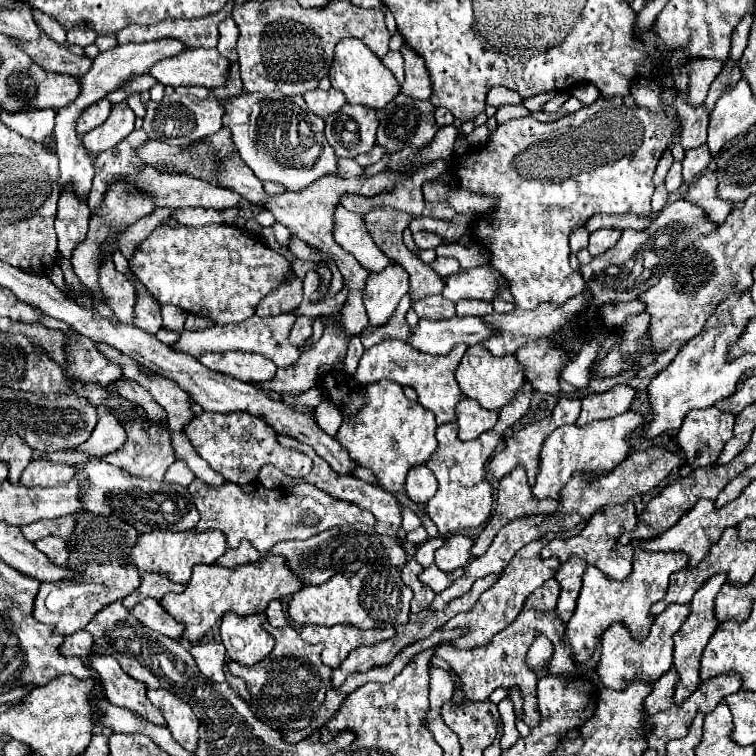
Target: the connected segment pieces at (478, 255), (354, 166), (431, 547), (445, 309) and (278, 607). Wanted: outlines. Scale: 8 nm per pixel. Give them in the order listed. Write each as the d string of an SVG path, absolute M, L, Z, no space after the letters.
M443 244L435 248L437 256L453 256L459 260L461 268L473 268L473 266L481 266L487 264L487 252L479 246L479 244L471 244L471 246L461 246L461 244Z
M339 158L339 164L337 164L337 176L339 178L359 178L361 174L363 174L363 168L355 160Z
M431 538L431 540L427 540L427 542L423 542L421 544L421 548L417 550L417 554L415 554L415 558L417 558L417 562L423 566L423 568L429 568L431 564L433 564L433 552L439 548L439 538Z
M431 296L423 298L423 302L415 302L413 310L419 318L427 320L447 320L455 316L455 304L447 302L443 296Z
M273 600L269 603L265 610L265 615L273 627L281 628L288 625L282 604L279 600Z

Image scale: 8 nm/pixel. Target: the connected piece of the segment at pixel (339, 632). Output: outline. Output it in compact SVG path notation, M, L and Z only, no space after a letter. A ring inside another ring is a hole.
M309 624L301 628L301 638L309 644L321 642L323 654L321 660L329 668L339 668L341 662L347 658L347 654L359 646L371 646L383 640L389 640L395 636L395 630L359 630L355 626L337 624L337 626L315 626Z

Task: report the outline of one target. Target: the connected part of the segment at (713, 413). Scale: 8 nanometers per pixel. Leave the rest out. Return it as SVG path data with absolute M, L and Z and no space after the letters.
M715 406L705 408L705 410L691 410L677 432L677 444L687 456L687 462L683 464L679 474L687 476L693 472L693 468L703 468L703 466L713 464L717 456L721 454L725 442L733 436L733 422L735 422L735 416L731 412L723 412Z

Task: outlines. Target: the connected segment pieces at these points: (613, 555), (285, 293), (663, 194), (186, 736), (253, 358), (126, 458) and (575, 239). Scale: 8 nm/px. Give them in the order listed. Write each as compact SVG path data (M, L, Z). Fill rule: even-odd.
M625 502L623 506L607 506L587 522L587 526L573 538L569 540L553 540L541 550L541 558L559 558L559 562L567 562L571 556L583 558L587 564L597 566L605 576L613 580L623 580L631 574L631 564L633 564L633 548L631 546L619 546L617 538L625 532L635 530L637 514L633 508L633 502Z
M293 278L291 284L283 284L279 286L279 290L273 290L271 294L267 294L267 298L259 302L255 314L257 316L275 316L275 314L291 312L299 308L301 300L303 300L303 282L299 278Z
M659 184L653 192L653 202L651 202L651 208L653 208L653 214L659 214L659 210L663 210L663 206L667 204L667 190L663 184Z
M147 690L147 698L153 706L157 706L165 718L167 728L171 730L175 742L189 752L195 752L199 740L199 720L193 714L191 706L181 702L177 696L167 690Z
M239 350L207 352L199 358L199 362L209 370L233 376L243 382L267 382L277 372L277 366L269 358Z
M109 396L107 402L103 402L103 406L109 406L109 408L115 408L119 414L121 410L127 412L129 408L135 408L137 416L133 420L129 418L123 418L123 428L127 432L127 442L121 450L113 452L113 454L107 454L103 456L103 460L127 470L131 476L139 476L139 478L147 478L147 480L157 480L161 482L163 480L163 474L167 472L167 468L175 462L175 456L171 452L171 438L169 438L169 428L167 426L159 426L159 424L151 424L149 430L143 430L143 420L147 418L143 408L135 402L129 402L129 400L123 400L123 398L113 398Z
M585 228L573 230L573 234L571 234L571 254L577 254L579 250L583 250L587 246L587 238L589 238L589 232Z

